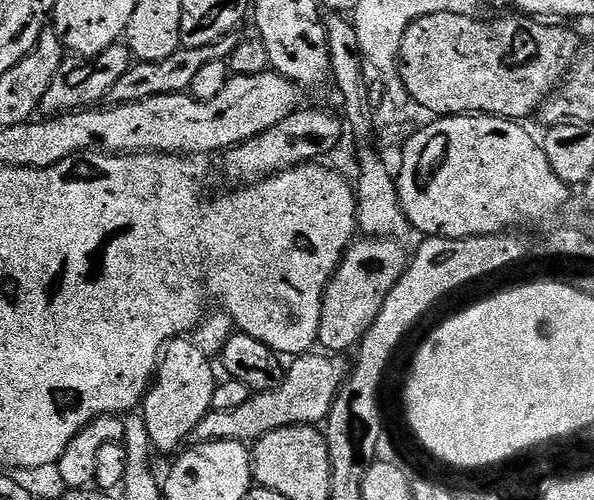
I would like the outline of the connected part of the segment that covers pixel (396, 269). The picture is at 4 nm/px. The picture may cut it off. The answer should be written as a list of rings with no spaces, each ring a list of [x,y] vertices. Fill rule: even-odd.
[[[359,238],[347,245],[339,267],[335,269],[335,273],[331,275],[326,288],[323,289],[323,305],[319,315],[319,335],[317,337],[318,347],[323,347],[320,349],[331,354],[343,354],[339,352],[345,351],[346,348],[354,349],[362,340],[385,302],[385,298],[407,270],[409,256],[408,253],[403,253],[403,248],[399,244],[402,243],[395,238]]]

